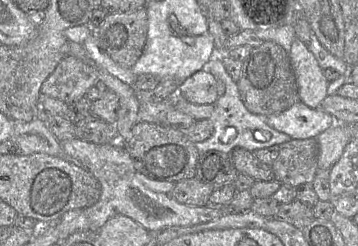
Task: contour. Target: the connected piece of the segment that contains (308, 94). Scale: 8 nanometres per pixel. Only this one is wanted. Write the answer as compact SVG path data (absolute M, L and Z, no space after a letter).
M297 37L289 51L296 77L300 101L310 108L317 108L327 96L329 82L312 52Z

